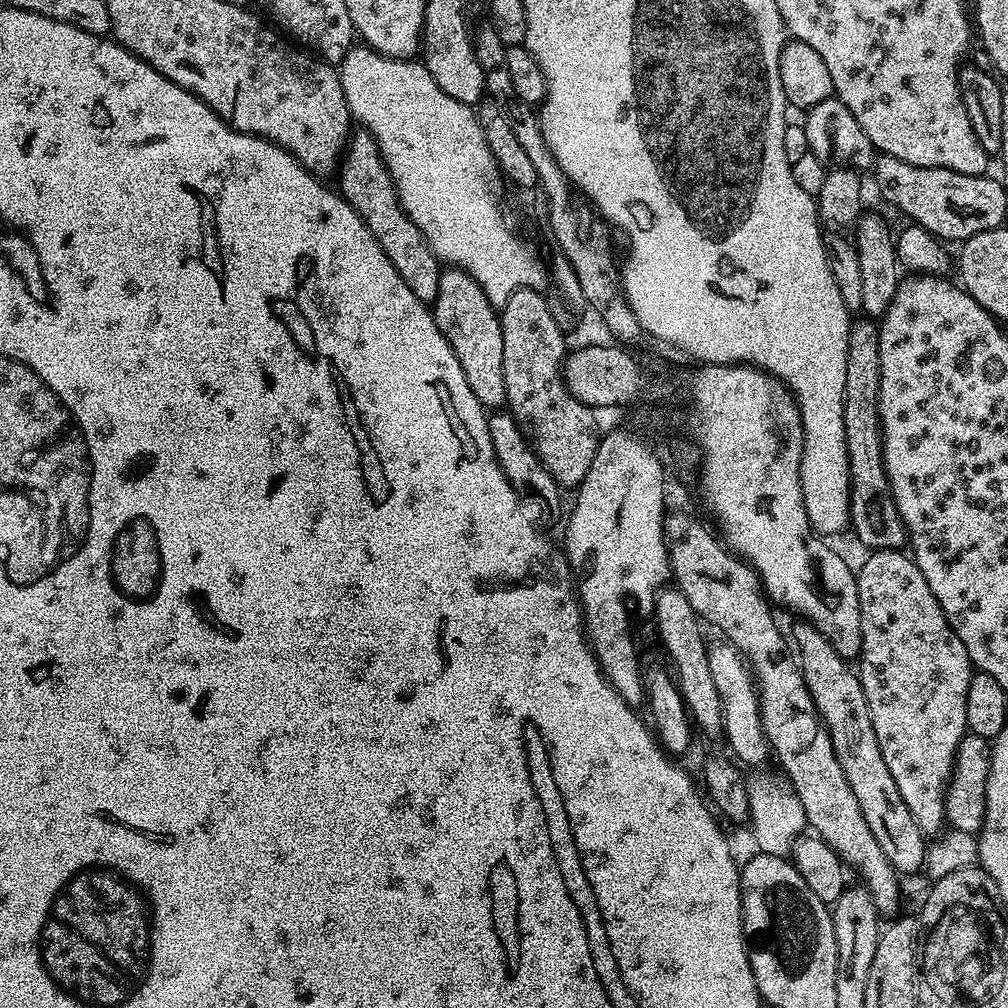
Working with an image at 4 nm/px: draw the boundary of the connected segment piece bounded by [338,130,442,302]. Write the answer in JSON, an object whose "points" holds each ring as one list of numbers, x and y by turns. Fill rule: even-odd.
{"points":[[356,130,351,133,347,149,338,165,340,185,338,191,344,201,356,211,358,218,374,234,378,246,394,262,394,270,402,274,402,282,414,290,414,298,431,302,438,294,438,278,442,271,441,261,430,250,422,230,414,226,414,222,402,210,402,202,398,198,398,190,390,178,390,170,386,170,384,160,380,157,378,142,369,132]]}

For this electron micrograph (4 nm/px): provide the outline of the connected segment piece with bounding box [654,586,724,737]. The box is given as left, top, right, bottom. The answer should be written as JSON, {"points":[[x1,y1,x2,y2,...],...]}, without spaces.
{"points":[[665,586,656,596,655,616,656,628,660,631,660,640,664,643,669,658,672,659,670,664,674,669,674,679,679,685,681,698,684,700,689,717,694,721,697,729,700,727,705,732,703,733,705,737,719,737,724,731,722,702,718,698,718,689,714,687,714,678,710,674,709,645,704,644,704,636,700,633,702,624,694,606,686,602,686,594,682,594,680,588]]}

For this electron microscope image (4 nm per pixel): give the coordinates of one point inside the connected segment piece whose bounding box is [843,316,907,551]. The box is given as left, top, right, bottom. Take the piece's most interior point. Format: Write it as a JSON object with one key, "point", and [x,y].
{"point":[874,518]}

